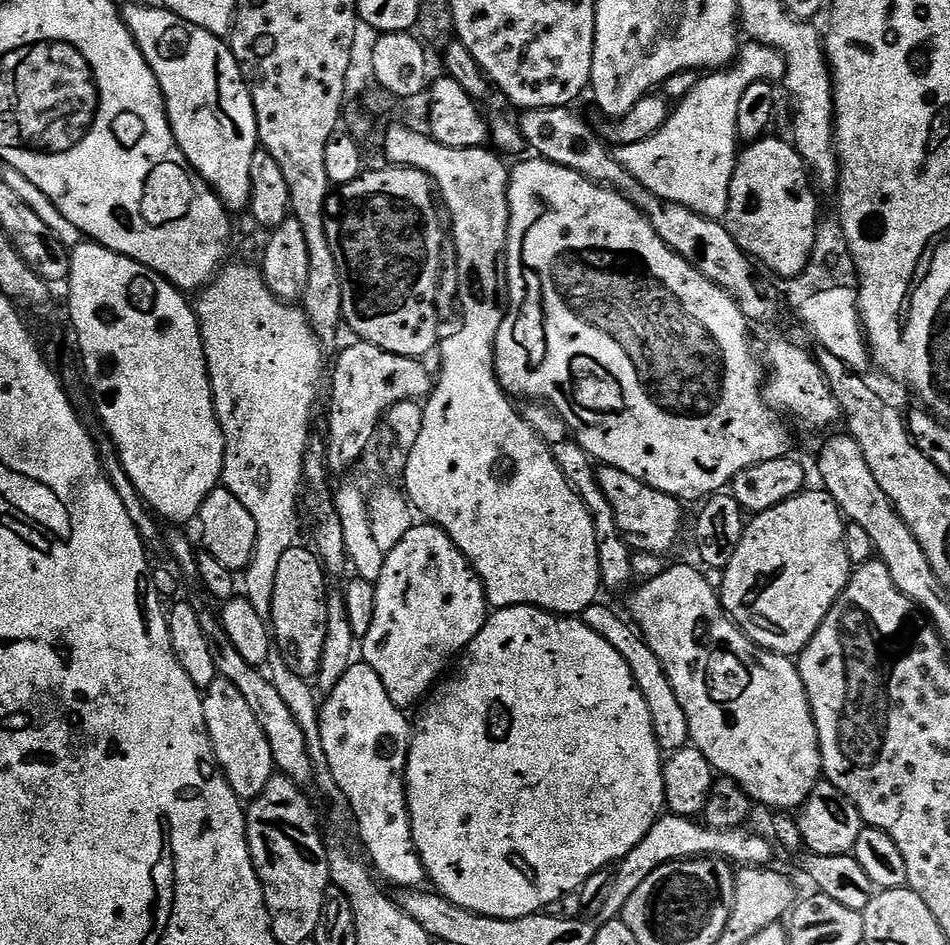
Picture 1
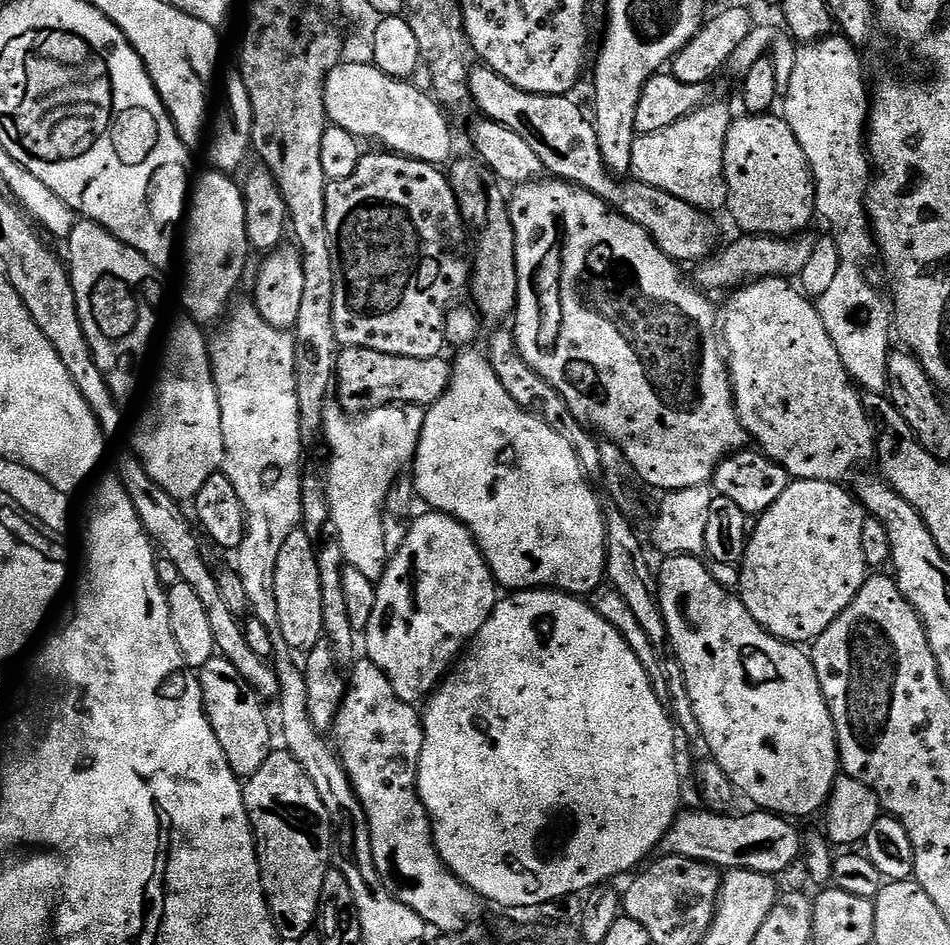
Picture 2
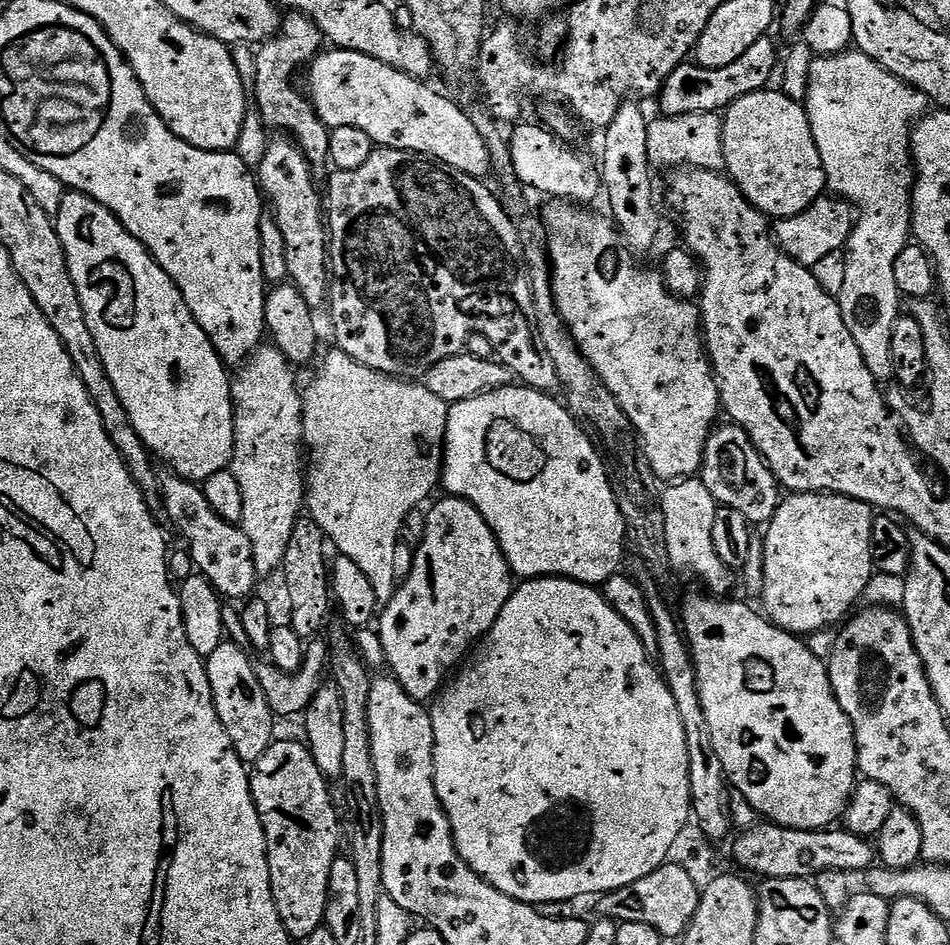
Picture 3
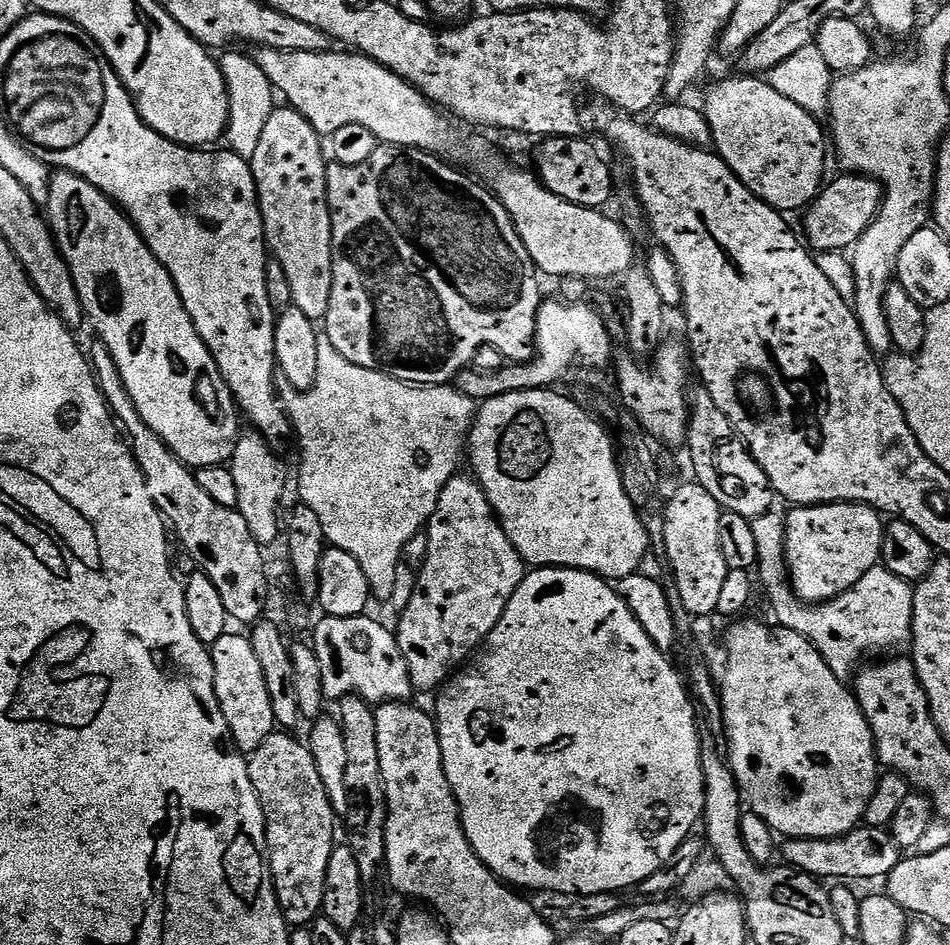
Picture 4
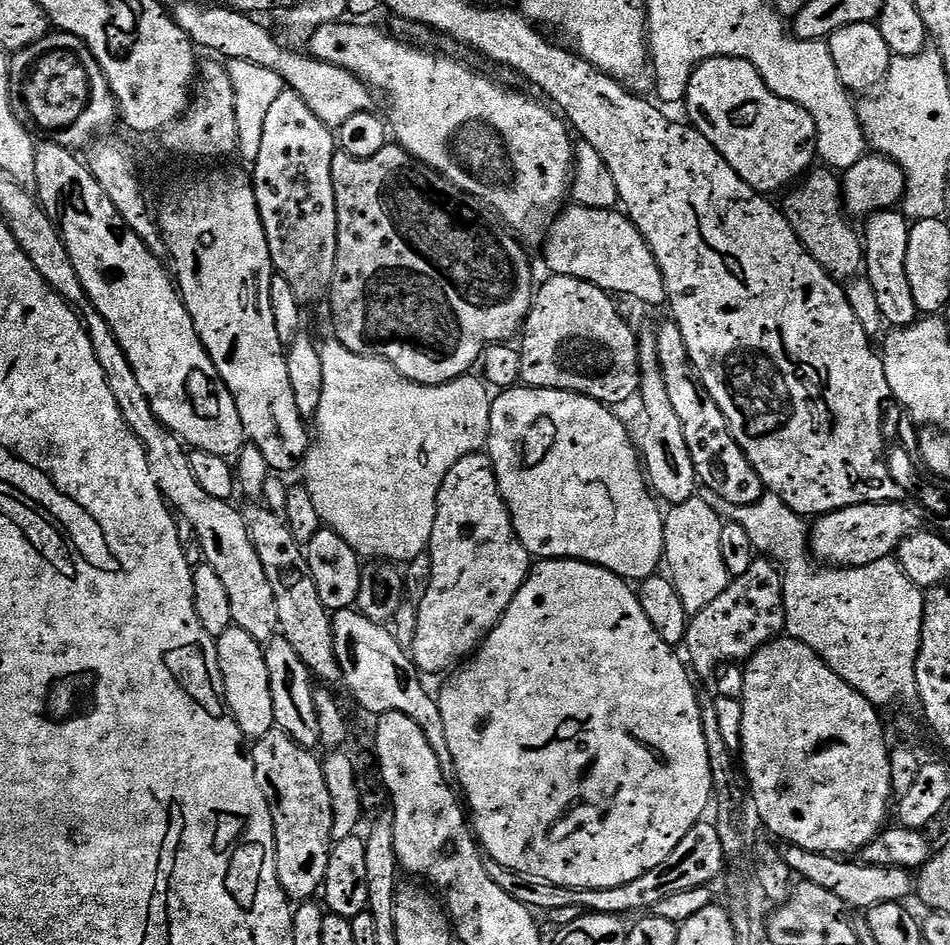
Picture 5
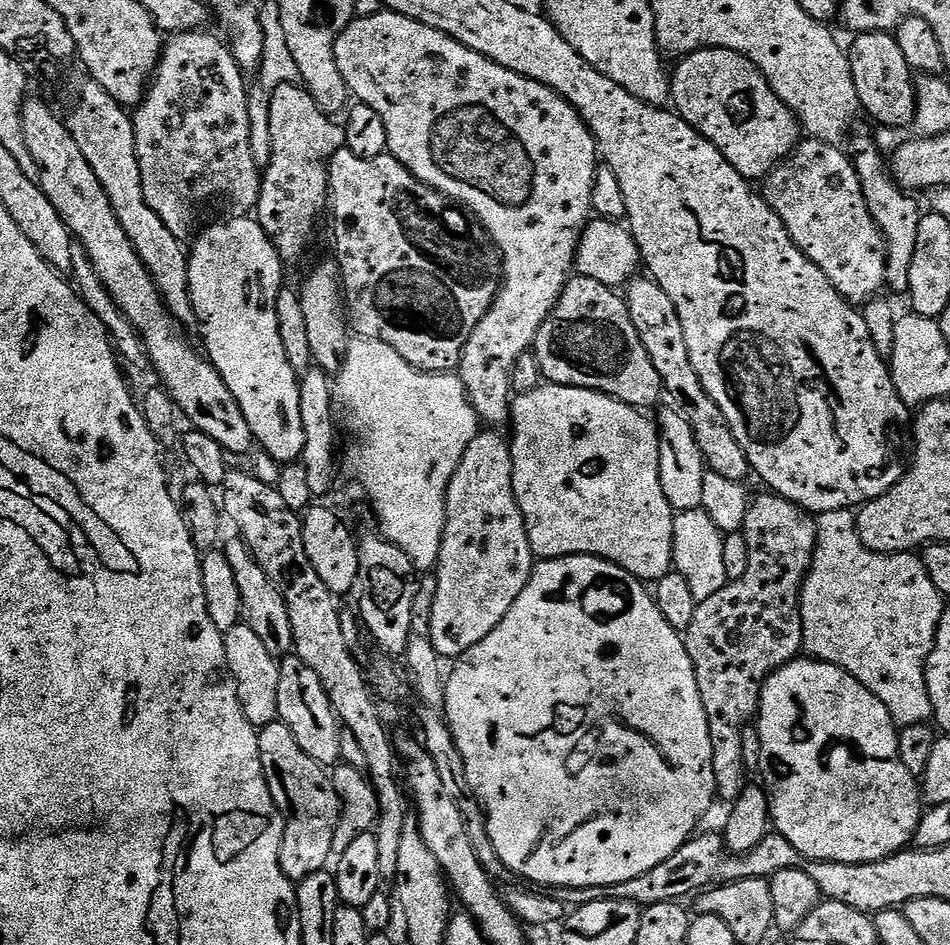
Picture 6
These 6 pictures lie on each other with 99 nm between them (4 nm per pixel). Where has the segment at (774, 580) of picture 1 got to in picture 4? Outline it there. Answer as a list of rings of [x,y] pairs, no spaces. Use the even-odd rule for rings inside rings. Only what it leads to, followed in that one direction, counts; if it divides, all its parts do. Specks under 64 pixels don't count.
[[[810,504],[796,506],[784,521],[788,579],[799,600],[825,604],[848,592],[881,563],[885,521],[867,504]]]

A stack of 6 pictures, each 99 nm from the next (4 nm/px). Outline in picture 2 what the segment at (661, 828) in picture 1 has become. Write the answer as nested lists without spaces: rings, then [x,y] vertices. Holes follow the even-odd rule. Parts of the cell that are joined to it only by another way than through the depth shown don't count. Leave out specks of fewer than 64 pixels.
[[[688,810],[681,811],[677,816],[676,821],[670,826],[670,830],[664,835],[664,842],[662,845],[663,851],[670,856],[681,856],[687,860],[699,860],[702,864],[710,864],[717,870],[727,870],[733,868],[734,870],[750,870],[751,872],[757,872],[758,874],[766,874],[767,876],[776,878],[779,877],[779,872],[784,872],[792,863],[799,861],[802,856],[802,836],[796,833],[795,823],[789,822],[785,817],[775,815],[771,812],[765,812],[763,810],[752,810],[749,816],[734,816],[735,814],[720,815],[716,812],[709,810],[701,810],[702,812],[688,812]]]

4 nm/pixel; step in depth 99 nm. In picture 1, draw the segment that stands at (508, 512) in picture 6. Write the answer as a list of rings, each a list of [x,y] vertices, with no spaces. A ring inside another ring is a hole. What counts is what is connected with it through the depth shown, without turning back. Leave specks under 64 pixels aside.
[[[427,522],[417,523],[408,531],[406,538],[394,546],[394,550],[386,553],[382,574],[374,581],[374,585],[374,616],[369,632],[362,639],[362,660],[372,667],[378,678],[382,678],[382,686],[386,686],[390,702],[408,710],[412,703],[415,705],[423,701],[431,693],[437,681],[445,675],[444,667],[448,663],[451,665],[454,658],[468,647],[478,630],[482,630],[490,615],[490,605],[472,563],[437,524]]]

